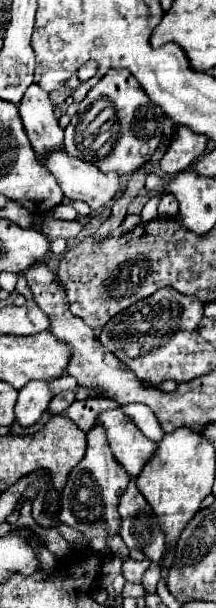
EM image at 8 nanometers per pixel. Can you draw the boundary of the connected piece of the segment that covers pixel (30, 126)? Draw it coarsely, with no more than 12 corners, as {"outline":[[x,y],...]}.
{"outline":[[33,83],[19,115],[37,155],[63,149],[49,95]]}

